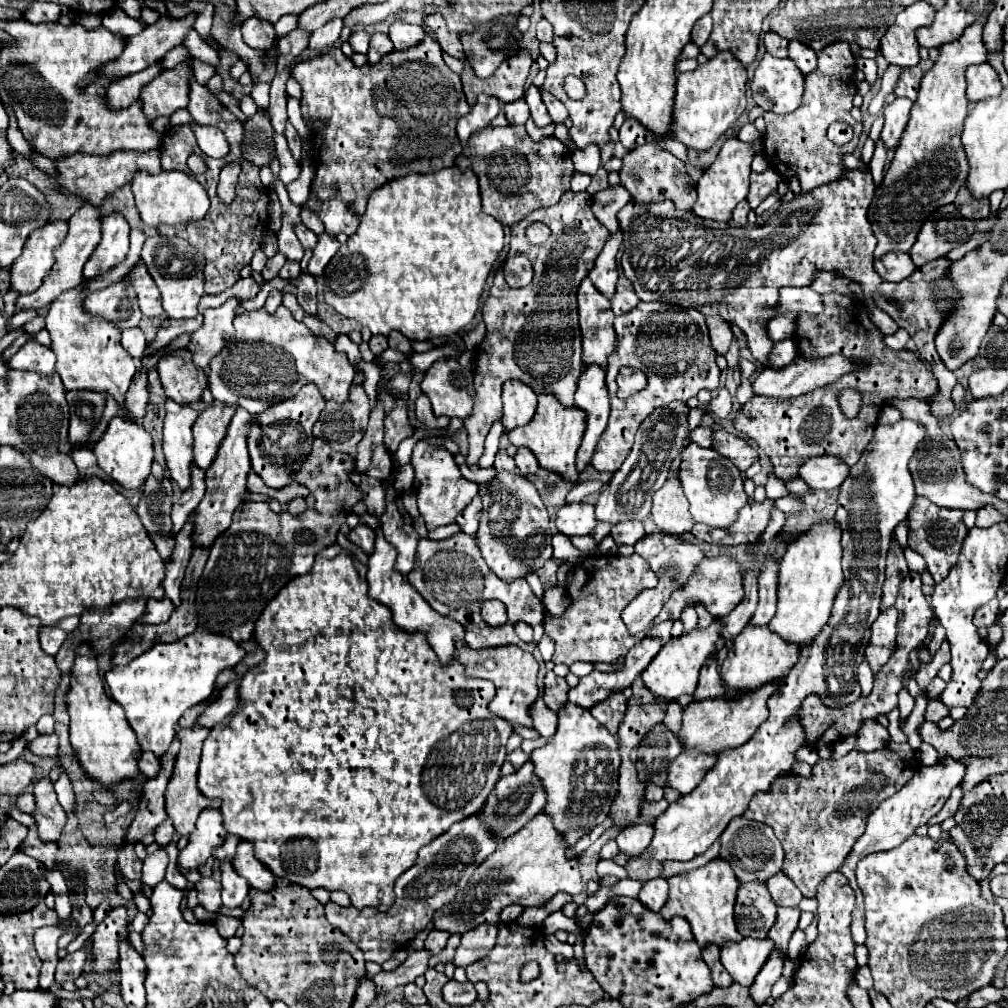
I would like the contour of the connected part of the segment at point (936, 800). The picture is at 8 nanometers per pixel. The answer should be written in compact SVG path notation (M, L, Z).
M947 757L943 765L933 765L933 767L919 767L917 775L913 775L913 779L909 779L909 783L905 783L905 787L901 787L901 791L897 791L897 795L885 799L867 819L867 829L865 833L856 841L853 849L845 859L841 873L849 879L849 885L853 887L857 901L855 901L855 909L853 909L853 923L851 923L851 933L853 933L853 941L857 945L865 943L865 915L863 915L863 903L861 903L861 891L857 887L855 871L857 864L861 858L875 852L889 851L897 845L901 845L907 837L911 837L915 833L915 829L919 825L925 825L933 815L937 815L945 801L951 795L951 789L963 779L965 775L965 765Z

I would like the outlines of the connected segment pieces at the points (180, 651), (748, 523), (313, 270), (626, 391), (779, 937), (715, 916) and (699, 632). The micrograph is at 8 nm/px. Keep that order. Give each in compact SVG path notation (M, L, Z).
M197 627L191 635L187 635L183 639L177 639L173 643L153 645L149 651L145 651L143 655L133 659L129 665L113 667L111 671L107 671L105 679L111 689L111 697L125 709L127 721L129 721L131 729L135 731L141 749L149 749L157 757L161 757L175 737L175 725L177 725L179 717L189 707L203 703L213 693L217 675L227 667L235 667L243 657L245 657L245 649L239 643L233 643L233 639L225 639L225 635L213 635L211 631L201 631L201 627Z
M763 501L763 503L747 503L741 513L739 519L723 529L717 527L705 527L701 523L695 523L691 533L699 539L699 541L707 541L707 543L717 543L717 545L741 545L741 543L751 543L759 537L759 533L765 531L767 523L769 523L769 511L773 509L773 501Z
M329 233L319 235L319 243L317 243L315 249L313 249L315 253L313 253L313 257L311 257L309 265L307 265L307 271L309 271L313 277L323 275L325 265L331 261L331 257L335 255L337 249L339 249L339 241L337 241L333 235L329 235Z
M623 367L617 375L617 397L619 399L627 399L631 395L635 395L637 391L645 389L647 385L647 375L639 369L633 369L633 367Z
M791 907L777 909L777 921L769 931L769 939L773 939L775 949L779 949L783 953L783 957L787 957L787 943L789 943L793 931L797 929L799 915L801 915L799 909L791 909Z
M713 859L701 869L693 869L689 873L675 875L669 879L669 899L661 909L661 917L665 921L673 917L687 919L701 949L705 949L707 945L717 945L721 949L729 941L737 943L743 939L733 919L733 905L735 905L737 889L739 889L739 883L729 863L723 859Z
M713 621L705 629L695 627L689 635L681 635L679 639L671 639L669 643L665 643L665 647L655 655L653 663L649 663L649 667L641 673L645 687L653 695L657 695L655 701L673 701L679 695L695 691L697 679L699 679L699 669L705 665L709 655L715 651L715 643L719 639L721 629L723 629L721 621Z

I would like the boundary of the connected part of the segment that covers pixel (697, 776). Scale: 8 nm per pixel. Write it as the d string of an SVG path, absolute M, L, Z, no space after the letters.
M685 749L667 767L667 787L679 791L681 795L691 793L705 777L705 773L715 765L715 755L705 755L695 749Z

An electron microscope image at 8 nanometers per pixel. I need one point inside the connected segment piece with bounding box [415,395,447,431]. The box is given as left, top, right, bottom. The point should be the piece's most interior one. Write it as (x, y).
(423, 412)

